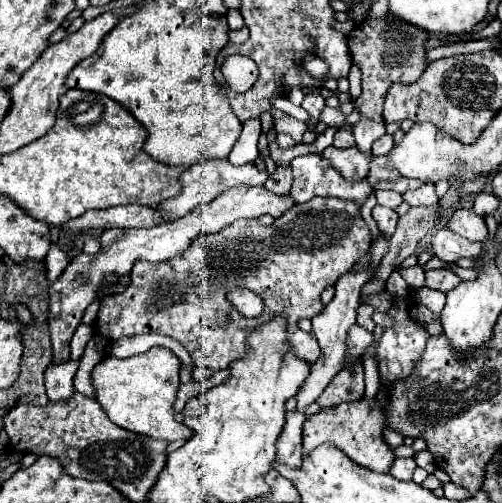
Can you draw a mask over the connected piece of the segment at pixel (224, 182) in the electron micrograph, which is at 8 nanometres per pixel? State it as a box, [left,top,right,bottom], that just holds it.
[158,159,268,219]

